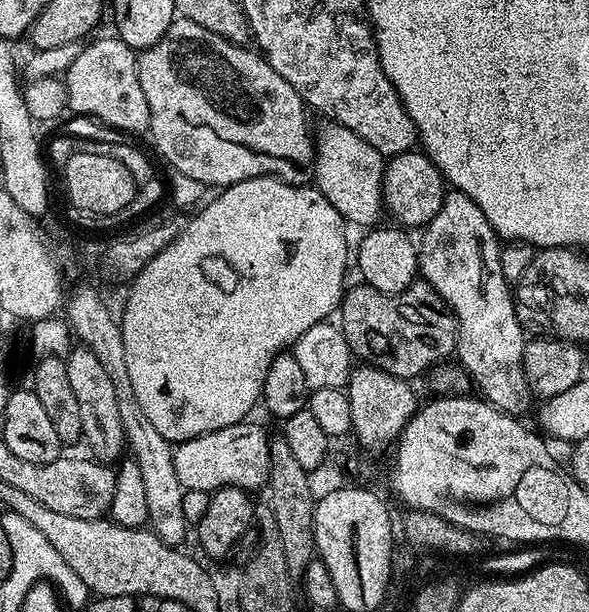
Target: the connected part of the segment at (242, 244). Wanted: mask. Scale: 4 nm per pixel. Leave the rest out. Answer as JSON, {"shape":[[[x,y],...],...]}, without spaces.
{"shape":[[[264,175],[263,177],[255,177],[247,181],[239,181],[235,185],[218,190],[217,195],[213,200],[210,198],[190,218],[187,226],[183,229],[183,233],[179,237],[175,237],[175,241],[171,241],[171,245],[167,245],[163,249],[163,253],[156,255],[151,262],[140,271],[137,275],[133,276],[131,286],[133,288],[129,291],[129,296],[125,299],[125,312],[119,315],[119,326],[121,329],[121,336],[123,337],[123,350],[127,352],[127,373],[131,373],[131,385],[135,389],[135,397],[139,401],[139,405],[143,409],[143,413],[147,413],[147,421],[151,421],[151,425],[155,425],[155,429],[159,429],[159,433],[170,443],[176,445],[199,437],[203,433],[211,433],[215,429],[227,429],[227,425],[235,425],[236,423],[248,420],[250,418],[249,410],[253,406],[258,406],[261,390],[263,389],[263,381],[267,377],[267,369],[271,369],[271,361],[275,356],[282,354],[286,349],[292,348],[293,344],[297,342],[297,338],[303,333],[307,333],[307,329],[311,329],[311,325],[319,325],[326,322],[330,318],[329,314],[336,312],[341,305],[341,297],[347,290],[347,282],[345,283],[345,266],[350,266],[351,263],[351,243],[345,240],[345,230],[347,224],[344,217],[339,213],[335,213],[335,205],[331,205],[331,201],[327,201],[327,197],[323,197],[323,193],[318,191],[316,186],[313,185],[294,185],[291,183],[284,183],[281,179]]]}

